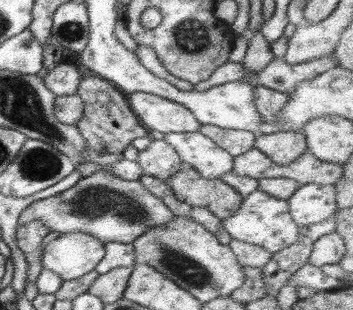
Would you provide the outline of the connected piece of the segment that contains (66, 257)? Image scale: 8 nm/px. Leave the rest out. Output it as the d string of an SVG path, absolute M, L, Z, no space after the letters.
M61 233L51 240L44 264L64 281L95 270L105 256L104 243L85 233Z

